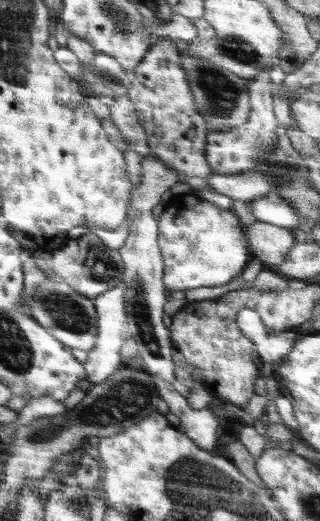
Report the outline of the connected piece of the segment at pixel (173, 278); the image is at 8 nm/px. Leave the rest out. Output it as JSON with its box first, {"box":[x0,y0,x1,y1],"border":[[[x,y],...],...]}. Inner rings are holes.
{"box":[157,198,250,292],"border":[[[180,198],[163,211],[157,227],[157,243],[163,256],[163,283],[168,292],[228,284],[250,262],[244,229],[233,210],[221,209],[214,203],[204,202],[203,198],[194,206],[184,206]]]}

